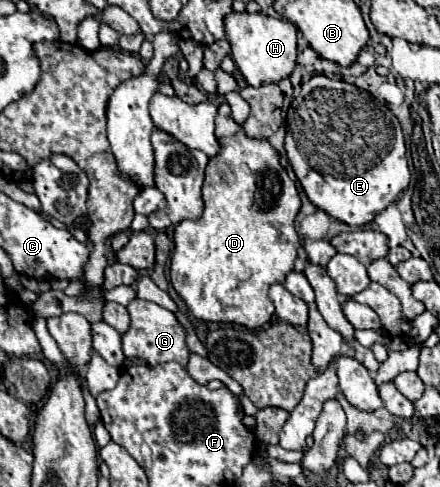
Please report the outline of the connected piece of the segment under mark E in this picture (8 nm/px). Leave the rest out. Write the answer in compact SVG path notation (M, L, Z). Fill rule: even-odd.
M315 74L303 86L319 86L319 104L307 104L305 92L301 92L307 114L297 114L289 108L287 158L307 198L319 210L349 226L365 226L409 186L411 172L401 124L387 104L343 80Z

